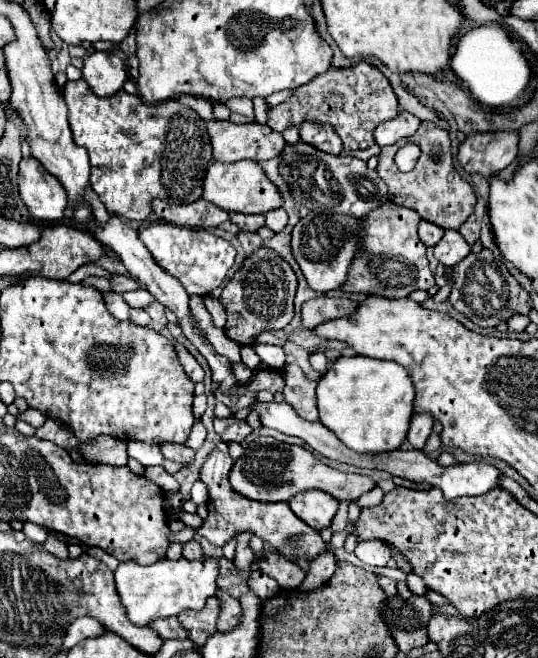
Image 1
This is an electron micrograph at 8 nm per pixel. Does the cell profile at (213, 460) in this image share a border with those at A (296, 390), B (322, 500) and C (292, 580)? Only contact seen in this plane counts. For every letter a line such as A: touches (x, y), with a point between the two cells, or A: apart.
A: apart
B: touches (301, 519)
C: touches (279, 554)

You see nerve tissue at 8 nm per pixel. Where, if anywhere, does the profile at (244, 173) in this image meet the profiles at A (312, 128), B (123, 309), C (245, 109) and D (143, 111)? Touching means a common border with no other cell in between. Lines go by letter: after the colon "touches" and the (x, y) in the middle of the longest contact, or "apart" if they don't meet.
A: apart
B: apart
C: apart
D: touches (203, 178)

